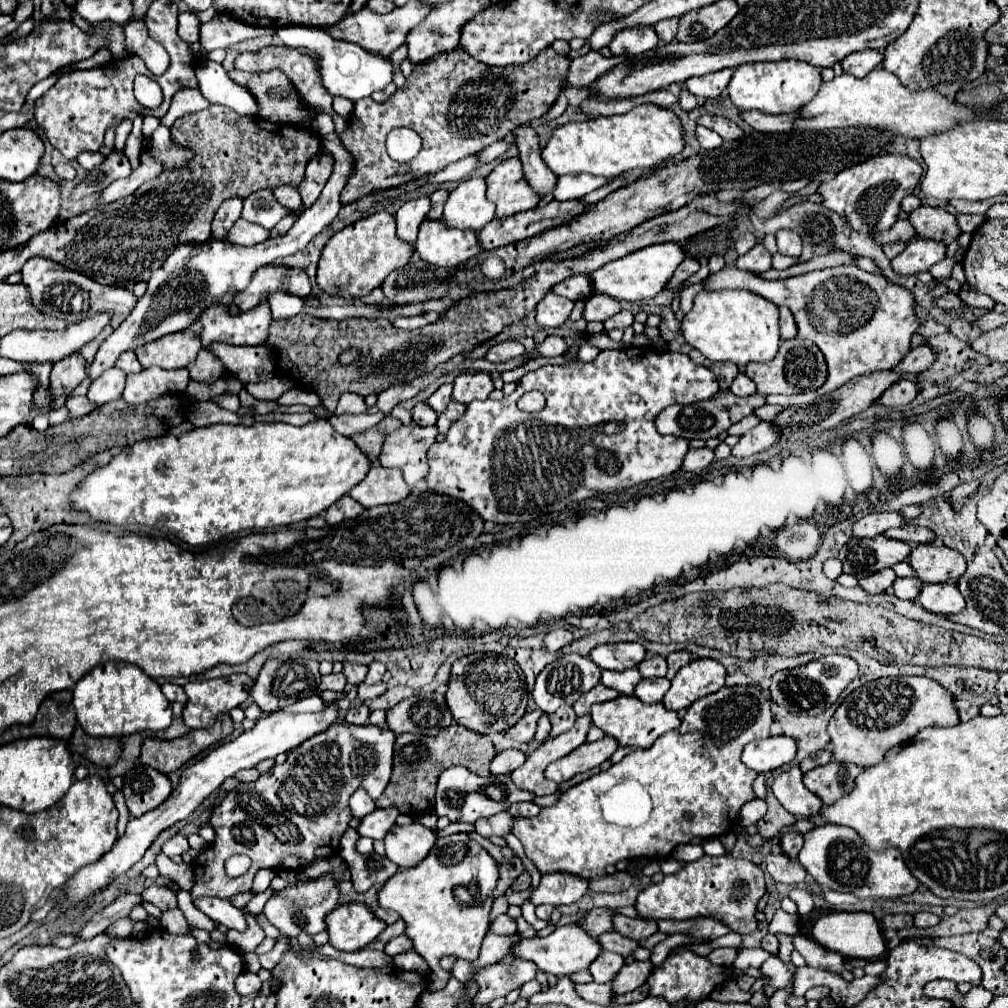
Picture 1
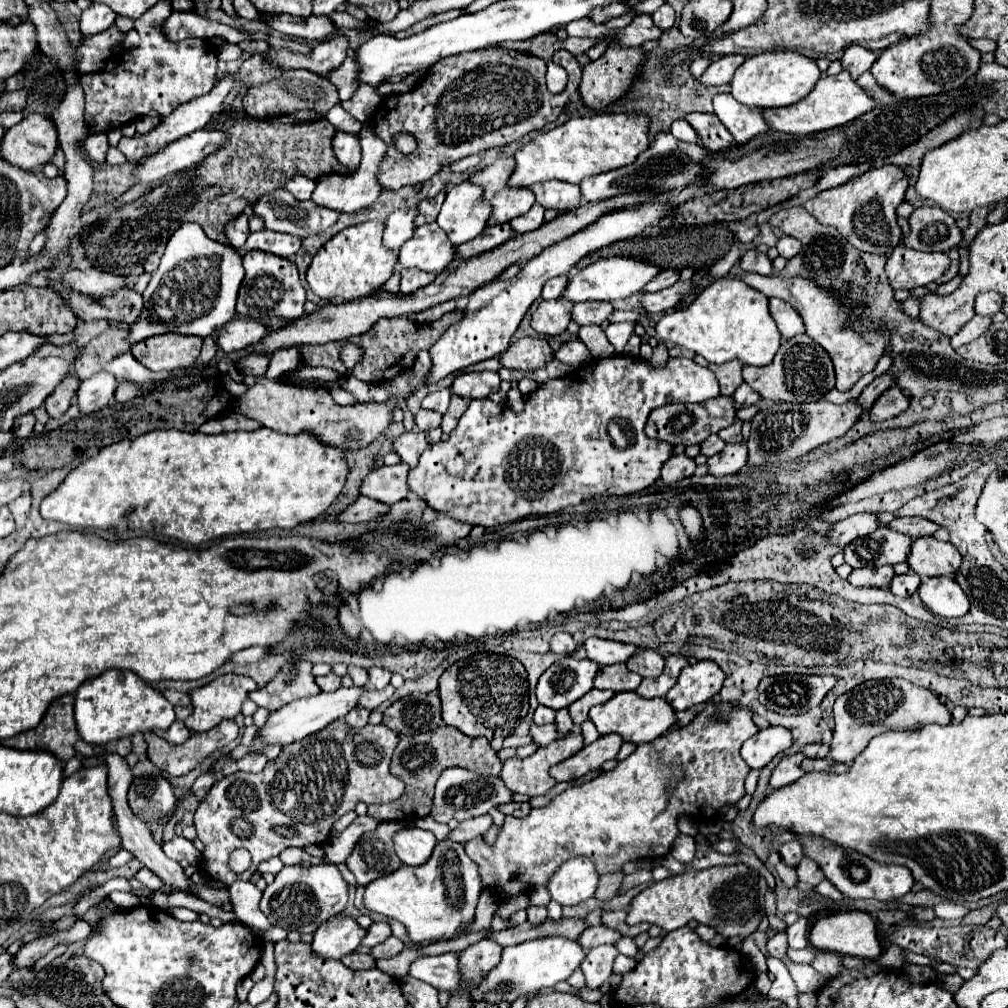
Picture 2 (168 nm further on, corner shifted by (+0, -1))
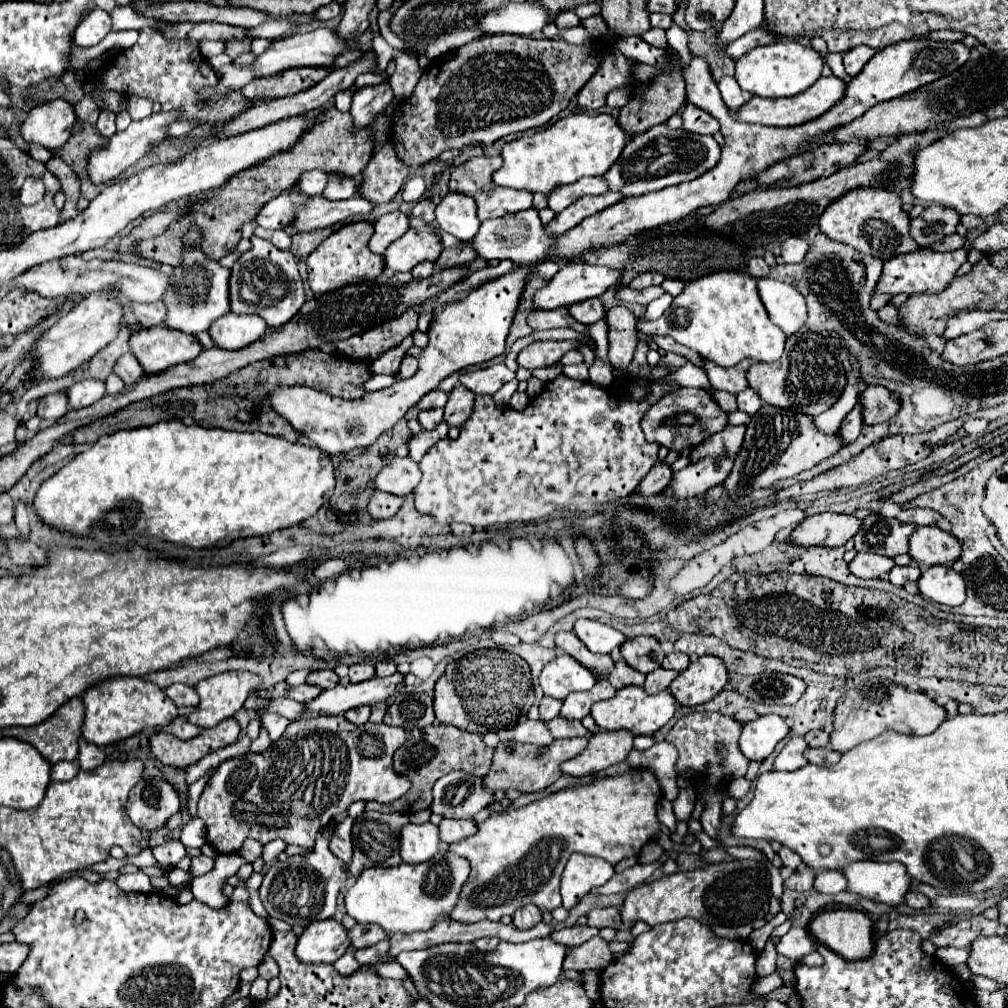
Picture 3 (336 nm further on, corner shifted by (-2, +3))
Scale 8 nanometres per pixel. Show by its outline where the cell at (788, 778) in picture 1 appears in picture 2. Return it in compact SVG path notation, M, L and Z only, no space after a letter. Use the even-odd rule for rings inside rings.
M800 752L800 754L794 754L794 756L784 756L784 758L780 760L780 764L778 764L778 766L774 768L774 772L772 772L770 788L778 790L778 788L782 788L782 786L788 786L788 784L798 782L798 780L804 776L804 772L802 772L802 768L800 768L802 760L804 760L804 754L802 754L802 752Z

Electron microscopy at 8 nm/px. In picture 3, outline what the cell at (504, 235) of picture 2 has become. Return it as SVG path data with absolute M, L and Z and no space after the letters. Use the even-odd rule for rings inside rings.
M456 246L456 248L444 248L442 254L436 260L436 268L458 268L458 266L468 266L476 258L476 252L472 246Z

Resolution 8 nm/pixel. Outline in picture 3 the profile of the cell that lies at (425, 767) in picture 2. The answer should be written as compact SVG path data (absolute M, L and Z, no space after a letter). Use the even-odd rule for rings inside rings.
M432 724L432 726L426 726L424 730L412 730L408 734L408 740L394 754L394 772L406 776L412 782L412 788L408 790L408 794L404 794L402 798L390 802L390 804L366 802L366 810L376 810L376 812L384 812L384 814L392 814L392 812L412 814L416 810L428 808L432 804L432 786L434 786L436 778L442 778L444 774L448 774L452 770L462 770L462 772L468 772L474 776L484 776L484 774L488 774L492 754L494 754L494 748L488 748L482 742L480 734L462 732L456 726Z

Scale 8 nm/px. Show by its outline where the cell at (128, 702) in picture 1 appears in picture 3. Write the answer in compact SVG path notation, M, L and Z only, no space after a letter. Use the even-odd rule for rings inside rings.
M116 676L108 678L84 692L84 706L86 706L86 718L82 726L82 736L86 742L92 742L96 746L108 746L120 740L126 740L146 728L166 726L172 722L176 714L176 704L160 690L156 684L146 682L142 678L134 676Z

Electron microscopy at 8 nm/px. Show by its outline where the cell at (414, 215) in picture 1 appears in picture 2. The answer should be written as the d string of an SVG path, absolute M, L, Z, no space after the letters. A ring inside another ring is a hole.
M402 208L392 212L386 218L384 230L384 244L392 250L400 250L404 242L408 242L414 234L414 218L418 216L418 208Z

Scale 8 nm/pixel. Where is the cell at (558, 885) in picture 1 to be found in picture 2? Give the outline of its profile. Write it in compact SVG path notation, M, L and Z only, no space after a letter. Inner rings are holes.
M590 858L566 860L548 880L548 894L560 906L576 906L592 898L598 886L598 872Z

